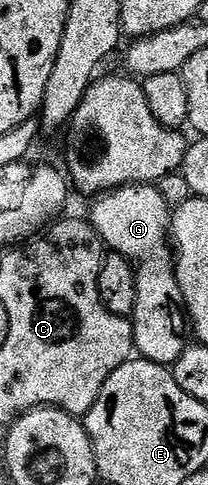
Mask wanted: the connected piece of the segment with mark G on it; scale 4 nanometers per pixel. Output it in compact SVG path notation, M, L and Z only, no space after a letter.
M132 184L94 199L89 221L108 251L127 258L135 268L137 304L133 315L135 350L149 362L170 367L189 345L189 315L175 275L171 236L172 207L155 184Z

